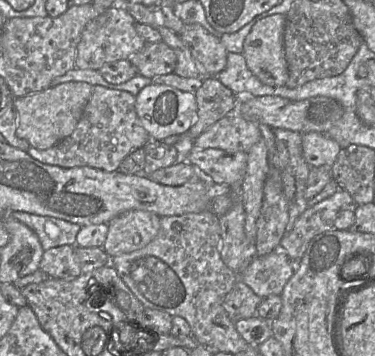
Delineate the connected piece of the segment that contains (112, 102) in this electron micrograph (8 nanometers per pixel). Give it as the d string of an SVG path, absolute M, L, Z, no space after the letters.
M94 85L92 95L84 108L82 116L73 133L46 150L29 147L27 153L34 159L44 164L55 165L63 168L93 167L106 172L118 171L120 163L131 152L143 148L150 141L150 136L142 126L136 113L136 96L127 91L108 89Z

